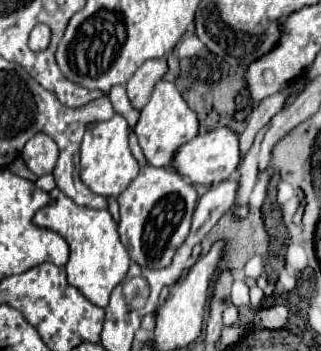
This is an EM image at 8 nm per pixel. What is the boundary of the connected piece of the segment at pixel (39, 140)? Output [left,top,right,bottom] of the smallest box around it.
[21,133,59,175]

